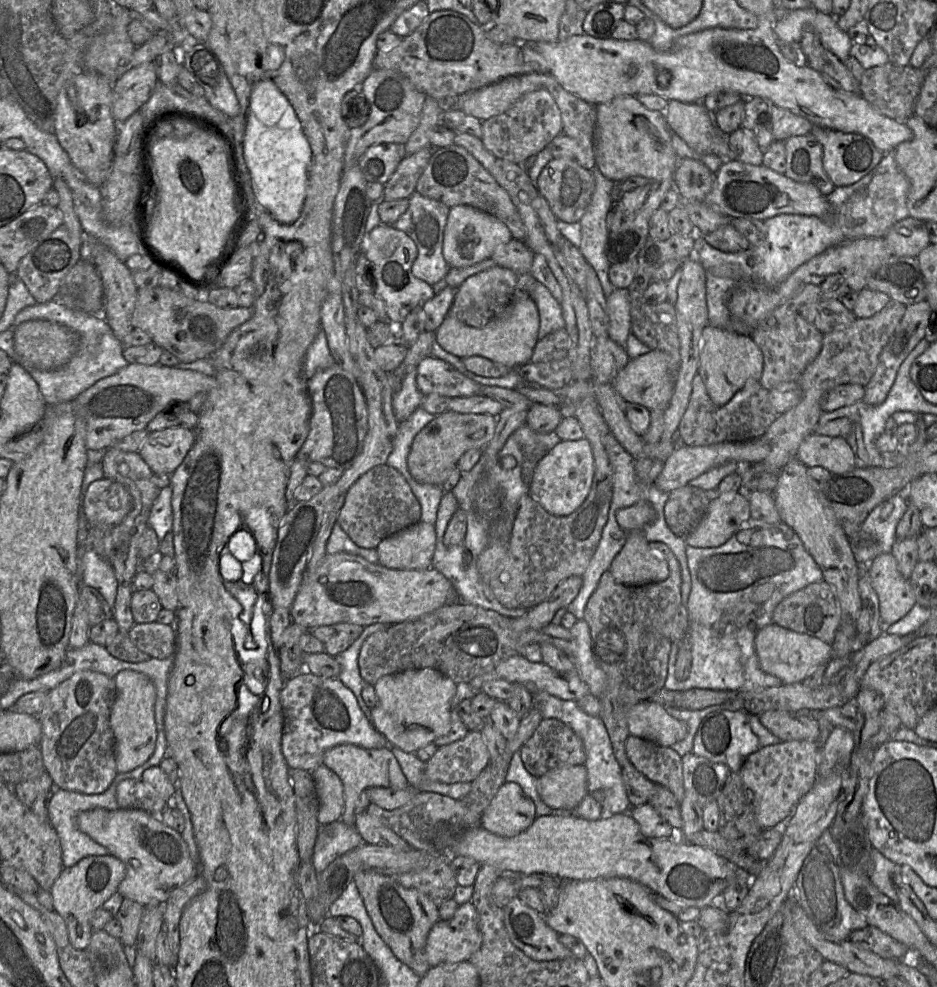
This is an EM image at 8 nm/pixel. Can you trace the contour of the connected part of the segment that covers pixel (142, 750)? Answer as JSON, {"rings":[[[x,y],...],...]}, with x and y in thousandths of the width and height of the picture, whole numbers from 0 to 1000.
{"rings":[[[141,679],[128,680],[122,690],[125,702],[117,720],[117,737],[123,749],[123,774],[125,783],[136,783],[158,771],[165,760],[166,697],[158,685]]]}

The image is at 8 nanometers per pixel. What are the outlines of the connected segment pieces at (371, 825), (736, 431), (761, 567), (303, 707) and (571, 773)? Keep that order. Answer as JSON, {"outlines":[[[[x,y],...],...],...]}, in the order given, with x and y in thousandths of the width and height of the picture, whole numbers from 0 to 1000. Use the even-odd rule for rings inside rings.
{"outlines":[[[[391,823],[379,825],[378,838],[391,855],[418,858],[427,862],[440,861],[431,850]]],[[[744,378],[733,413],[726,425],[724,439],[733,452],[755,452],[769,448],[794,448],[813,442],[831,419],[821,405],[821,395],[810,386],[797,385],[793,393],[772,411],[762,409]]],[[[800,525],[772,552],[760,555],[733,552],[732,563],[737,584],[737,598],[732,612],[735,622],[733,645],[739,665],[737,679],[731,689],[725,690],[720,686],[720,675],[713,675],[709,696],[716,700],[742,697],[804,700],[836,694],[832,688],[811,677],[805,648],[811,637],[825,631],[825,619],[837,606],[866,591],[878,588],[876,576],[861,559],[853,543],[835,529],[823,531]]],[[[322,680],[305,689],[299,702],[299,711],[302,722],[300,758],[309,779],[321,779],[333,783],[344,774],[349,760],[365,754],[375,754],[390,759],[416,757],[413,749],[401,740],[385,719],[377,701],[361,687],[346,687]]],[[[602,775],[589,779],[573,789],[577,811],[591,822],[613,822],[629,803],[626,778]]]]}

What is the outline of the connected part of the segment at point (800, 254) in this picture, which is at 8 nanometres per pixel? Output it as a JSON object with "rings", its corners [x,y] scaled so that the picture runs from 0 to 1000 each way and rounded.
{"rings":[[[954,153],[942,157],[938,166],[917,183],[906,188],[892,189],[883,200],[887,215],[882,221],[857,217],[831,217],[818,223],[800,222],[808,230],[818,230],[815,244],[788,255],[772,255],[758,249],[749,239],[742,238],[736,261],[745,263],[753,275],[752,302],[756,328],[783,337],[800,340],[804,333],[793,325],[782,322],[776,304],[781,294],[792,285],[799,285],[826,292],[835,287],[848,273],[899,245],[926,240],[943,240],[958,224],[970,219],[968,198],[971,186],[959,171]]]}

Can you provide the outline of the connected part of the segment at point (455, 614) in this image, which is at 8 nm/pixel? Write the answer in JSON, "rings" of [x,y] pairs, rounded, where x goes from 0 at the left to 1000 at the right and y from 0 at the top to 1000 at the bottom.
{"rings":[[[609,584],[601,588],[581,610],[564,618],[557,625],[540,625],[512,614],[487,610],[476,612],[464,619],[415,635],[394,643],[388,649],[382,667],[383,680],[392,693],[407,686],[436,678],[462,677],[481,687],[487,693],[501,692],[506,686],[521,682],[537,669],[556,664],[557,657],[567,651],[588,651],[606,666],[614,664],[615,651],[605,636],[589,631],[592,621],[605,616],[617,603],[622,593],[621,584]]]}

